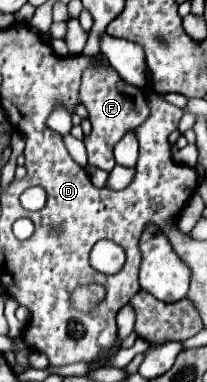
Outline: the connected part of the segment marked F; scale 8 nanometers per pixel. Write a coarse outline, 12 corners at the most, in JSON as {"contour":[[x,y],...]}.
{"contour":[[110,65],[82,73],[88,163],[112,171],[114,145],[150,115],[144,91]]}

